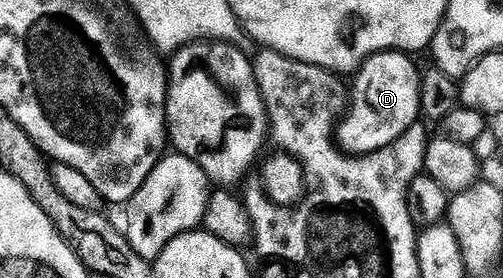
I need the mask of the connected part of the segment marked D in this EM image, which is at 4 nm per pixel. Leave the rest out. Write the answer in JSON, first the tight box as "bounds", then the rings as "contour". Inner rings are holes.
{"bounds":[336,52,422,154],"contour":[[[378,52],[375,56],[370,56],[366,59],[366,63],[362,65],[361,68],[357,69],[356,77],[358,76],[358,81],[355,82],[354,88],[352,84],[352,99],[348,104],[348,115],[341,121],[336,132],[338,135],[339,143],[345,151],[351,154],[365,154],[368,152],[375,152],[376,150],[388,146],[389,144],[395,144],[400,137],[406,133],[412,125],[419,123],[420,113],[422,107],[420,106],[420,86],[422,85],[422,77],[420,75],[420,68],[417,68],[413,64],[411,57],[405,52]]]}

